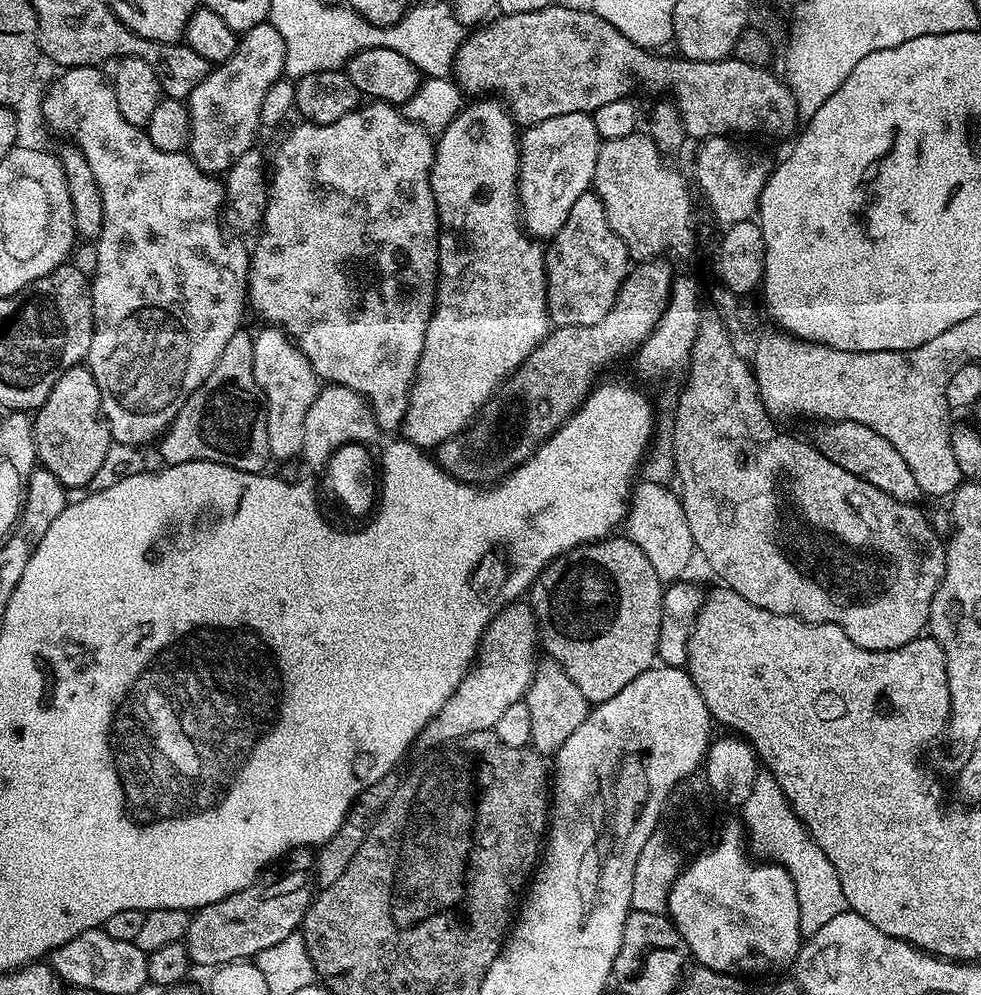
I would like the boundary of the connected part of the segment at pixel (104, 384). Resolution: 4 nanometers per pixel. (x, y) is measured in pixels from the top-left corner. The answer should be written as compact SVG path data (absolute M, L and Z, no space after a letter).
M99 67L95 68L69 68L61 71L60 77L53 82L48 88L48 93L44 96L44 120L57 132L60 136L65 136L65 141L71 142L75 148L80 151L86 158L86 166L90 170L90 174L94 174L94 182L96 183L96 191L98 193L98 202L102 206L102 230L100 235L96 237L94 241L94 247L96 247L96 273L91 273L90 283L92 285L92 337L90 338L90 350L86 357L86 366L94 374L94 382L98 382L98 390L100 391L100 408L104 412L104 418L108 422L108 428L112 432L112 438L115 443L118 444L133 444L137 446L145 446L155 441L157 438L164 435L164 431L168 429L174 422L174 418L178 414L178 410L182 410L182 406L190 398L190 394L194 394L194 390L198 390L206 382L206 378L210 374L210 370L214 370L214 366L218 362L218 358L222 358L222 350L226 350L226 342L230 342L230 338L234 338L236 332L241 331L242 324L240 319L243 318L244 312L246 313L246 301L248 298L248 262L250 259L250 248L246 243L243 244L240 240L231 240L227 236L229 233L226 231L225 225L222 223L222 209L224 203L224 185L215 175L203 172L192 157L188 155L187 151L182 152L164 152L161 148L156 148L152 141L151 135L144 128L136 128L130 122L126 122L126 118L122 118L122 110L118 110L118 98L114 98L114 90L112 89L109 77L103 76Z

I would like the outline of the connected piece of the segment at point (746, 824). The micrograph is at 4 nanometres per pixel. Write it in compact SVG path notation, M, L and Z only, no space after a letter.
M764 770L759 773L753 792L742 805L742 811L742 824L751 851L761 859L781 864L790 874L794 890L798 894L800 931L805 937L812 936L825 926L830 918L846 911L838 870L834 870L830 858L826 858L826 854L822 854L822 850L812 841L811 834L794 814L786 794L782 794L782 788L778 786L771 772Z

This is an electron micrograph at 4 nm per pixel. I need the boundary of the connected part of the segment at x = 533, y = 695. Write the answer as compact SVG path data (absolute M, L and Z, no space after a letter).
M545 659L537 667L522 702L530 710L531 747L545 758L555 757L566 738L570 738L570 734L574 734L574 730L578 730L578 726L586 722L590 711L588 699L582 694L582 690L578 690L578 686L574 686L574 682L570 682L570 674L566 674L562 666L549 659Z

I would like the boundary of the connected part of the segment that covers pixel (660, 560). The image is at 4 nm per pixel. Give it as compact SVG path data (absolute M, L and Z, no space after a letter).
M641 481L633 489L626 517L626 532L629 539L642 550L646 558L649 558L654 572L664 584L679 581L696 552L680 497L670 488L663 484Z

